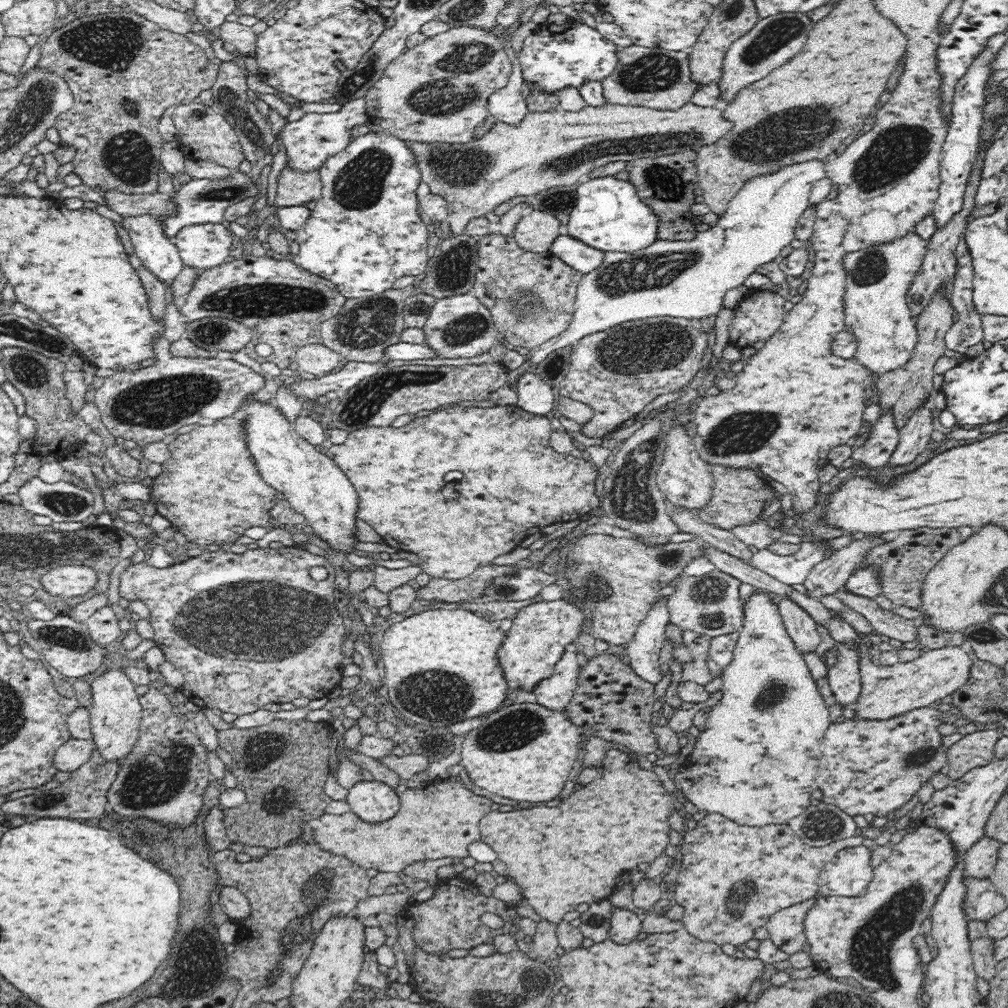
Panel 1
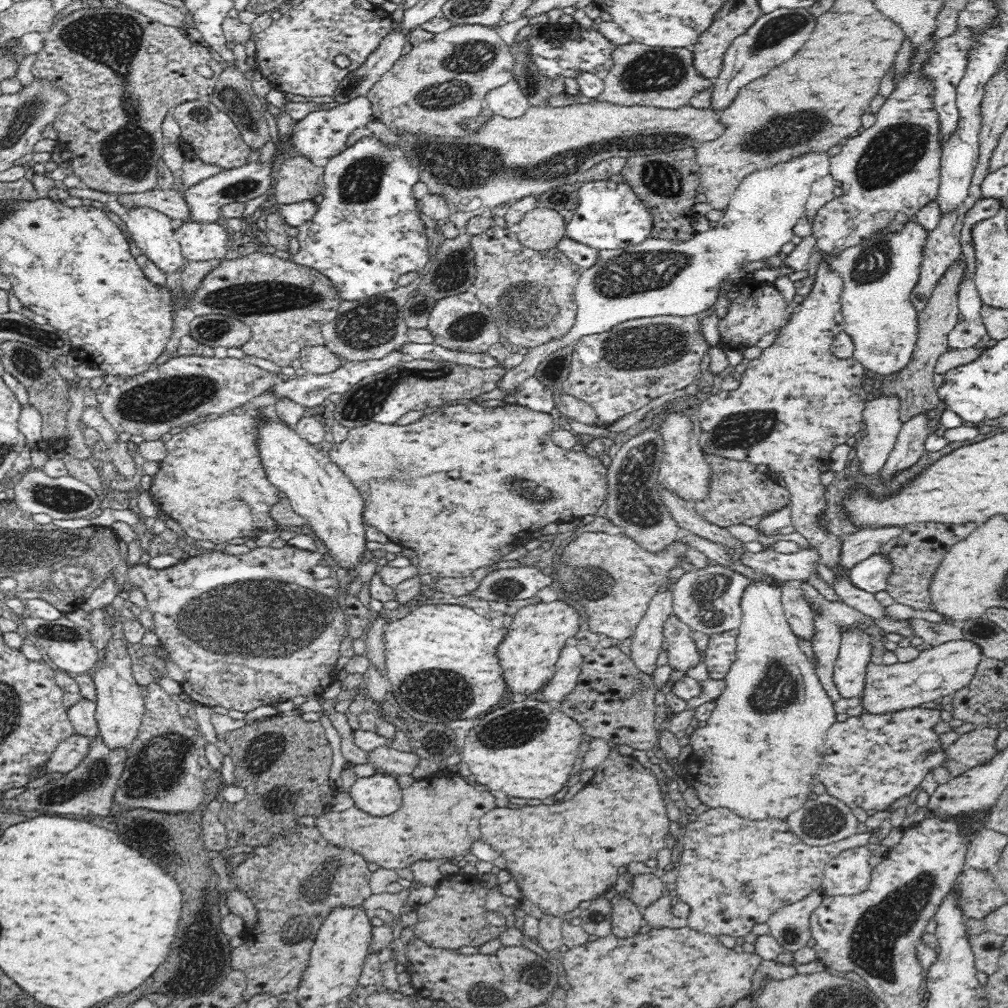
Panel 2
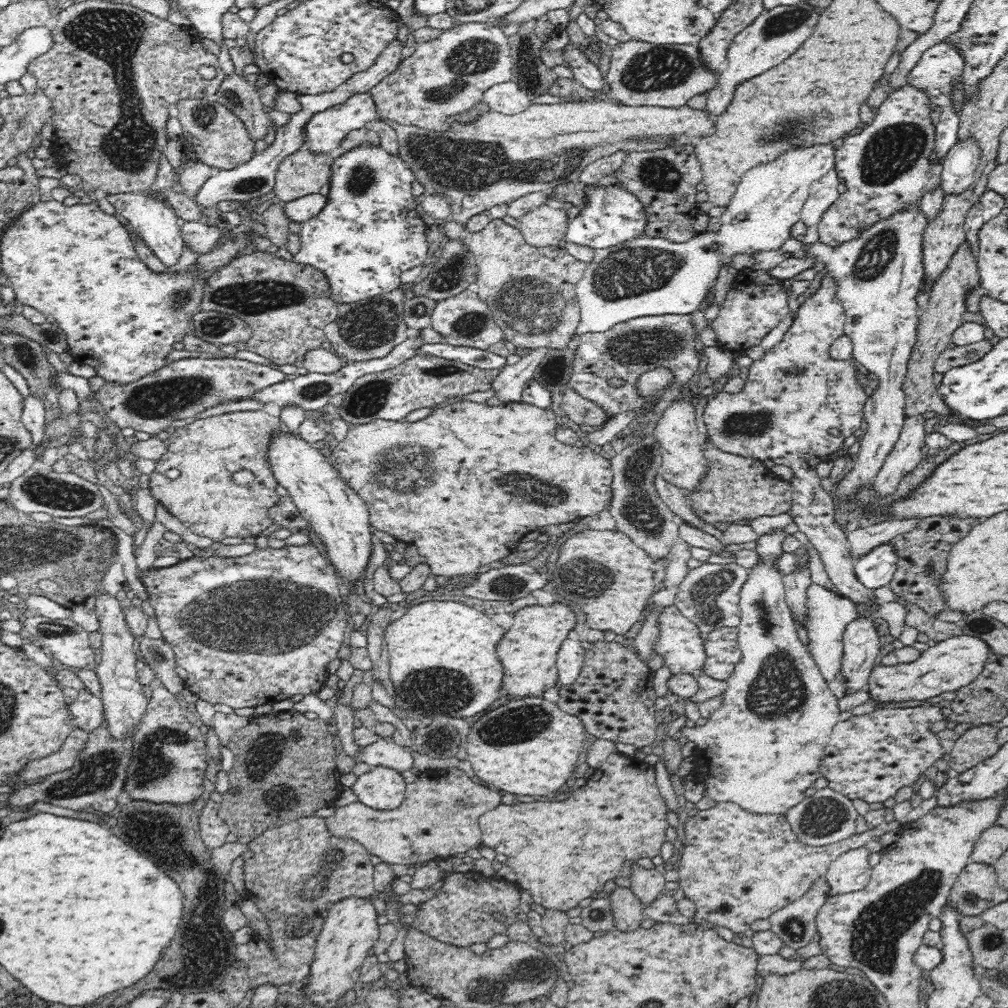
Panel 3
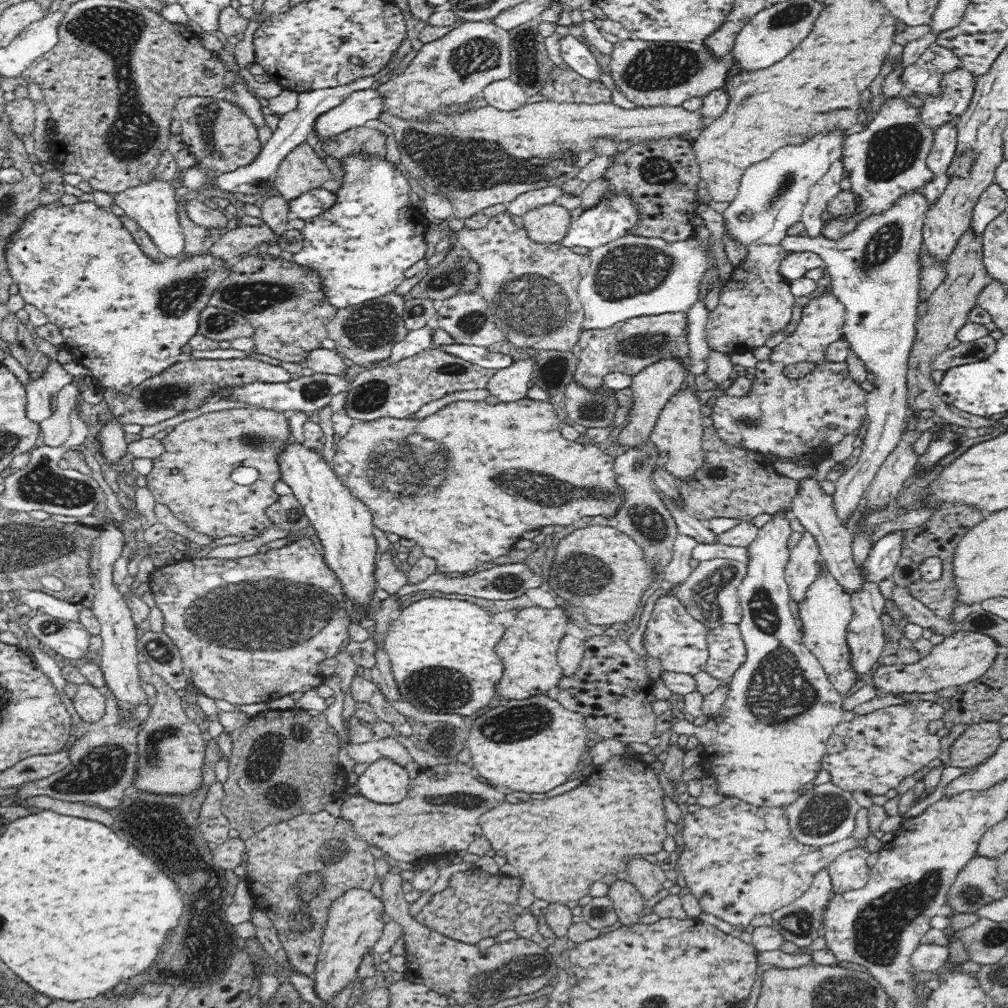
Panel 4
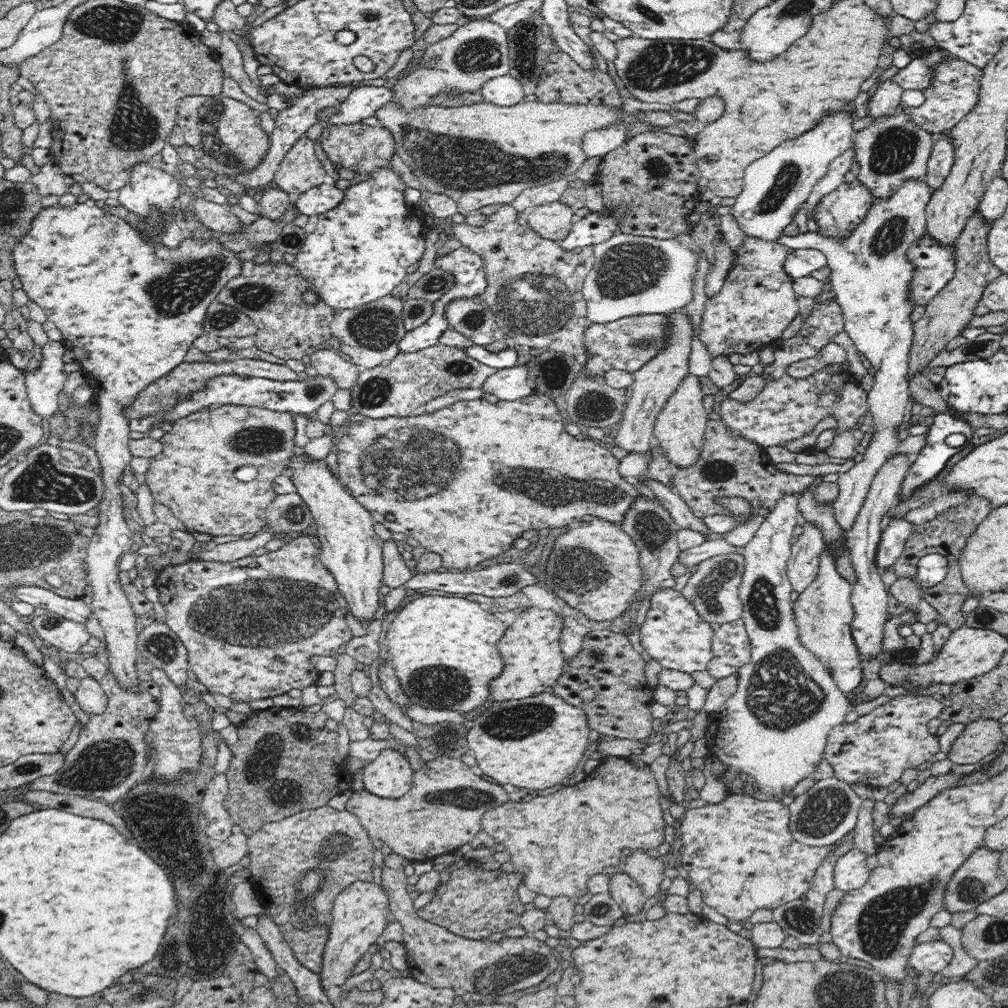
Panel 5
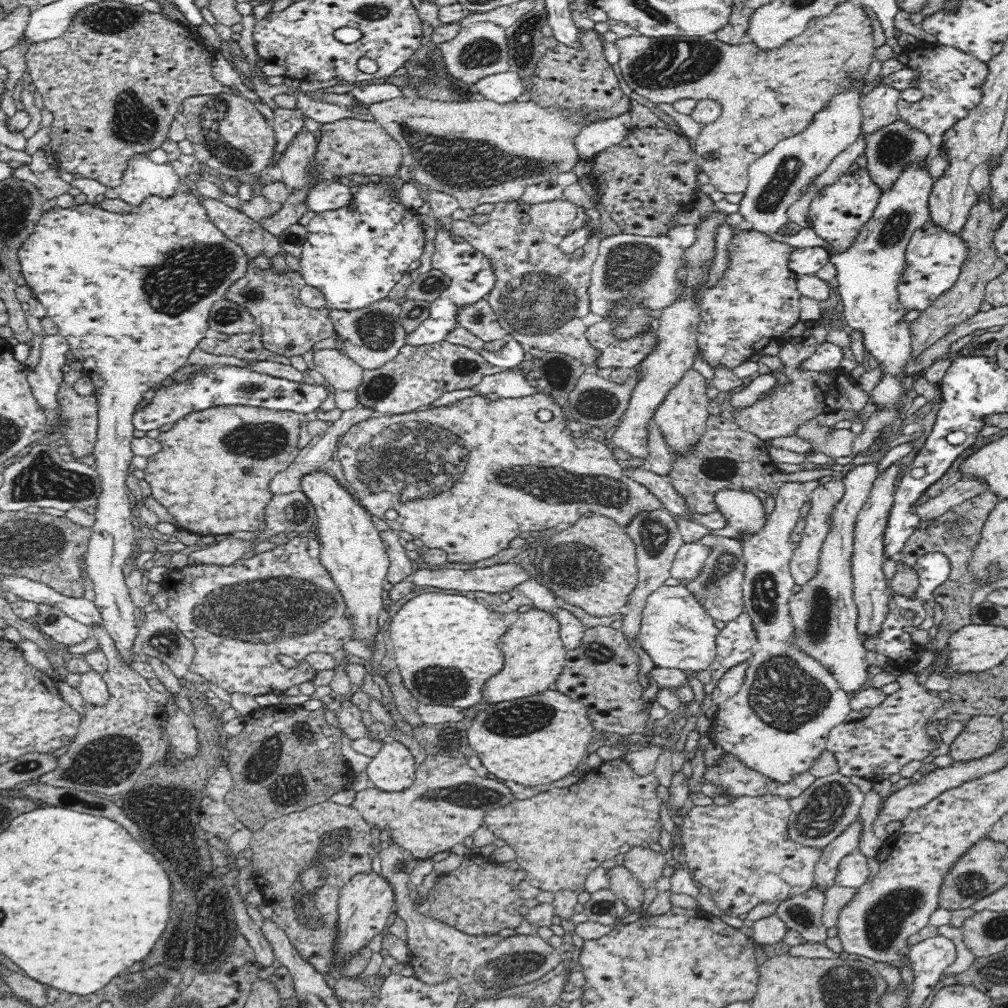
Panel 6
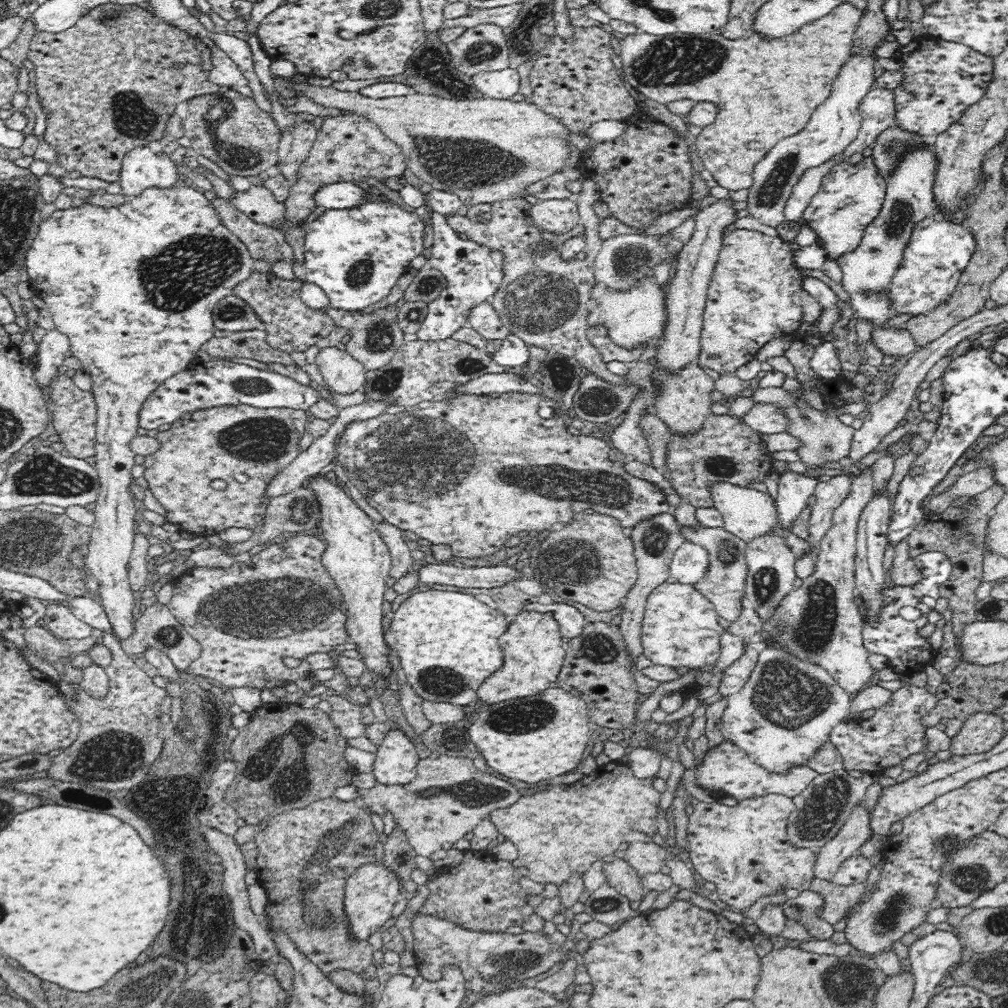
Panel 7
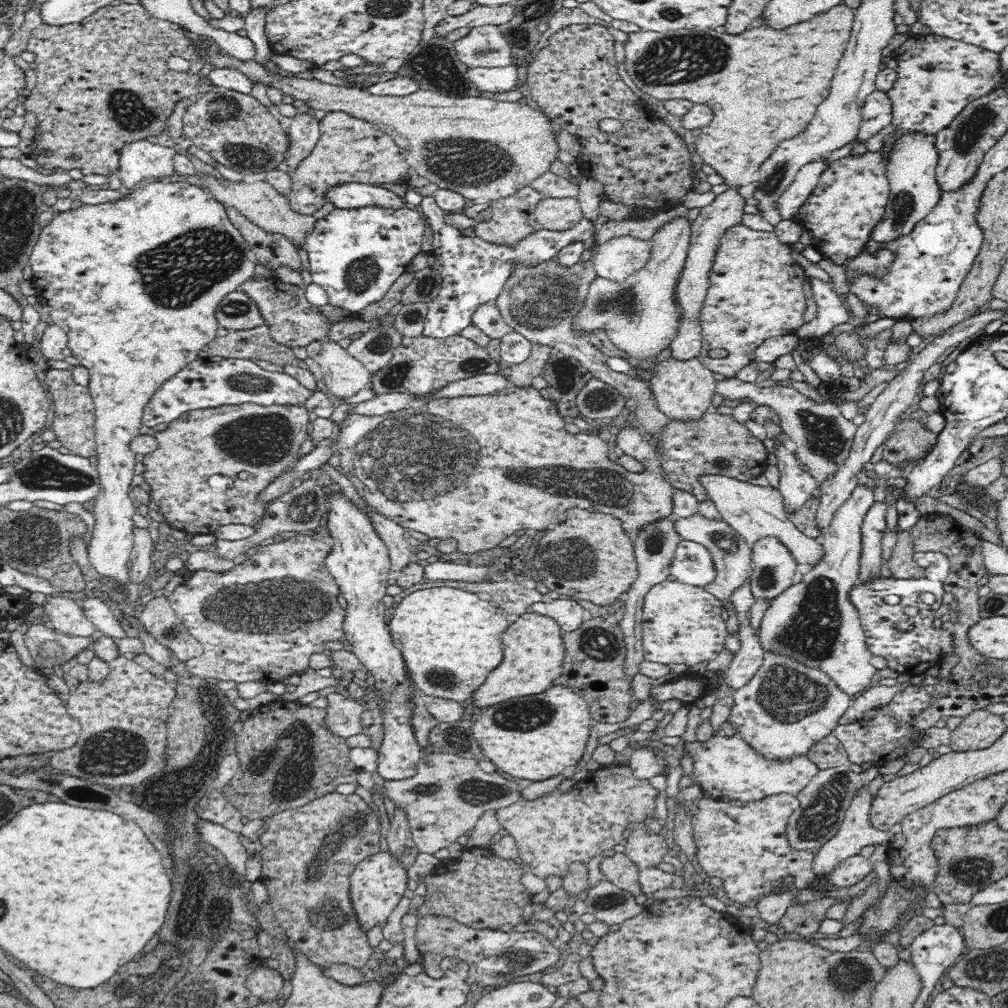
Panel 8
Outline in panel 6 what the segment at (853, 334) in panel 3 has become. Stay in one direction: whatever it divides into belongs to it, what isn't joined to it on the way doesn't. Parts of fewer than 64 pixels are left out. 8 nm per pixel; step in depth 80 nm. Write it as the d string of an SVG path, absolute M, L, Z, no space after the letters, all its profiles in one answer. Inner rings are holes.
M920 167L905 168L904 172L893 184L893 187L888 192L881 193L872 216L868 218L868 222L864 222L864 226L860 230L858 237L854 239L854 242L842 252L833 250L829 246L829 242L817 236L811 227L801 229L794 236L784 236L779 233L771 236L772 240L788 244L795 249L802 247L822 247L826 249L829 261L835 266L837 272L833 284L838 289L838 294L843 304L843 322L852 329L852 332L860 332L864 349L878 362L879 380L869 392L869 396L876 405L876 410L880 409L880 411L896 409L896 411L900 412L900 409L906 404L908 391L904 388L902 376L905 375L905 366L911 356L912 333L909 323L903 320L909 310L904 308L904 305L900 302L898 285L904 280L903 274L907 267L905 254L909 240L914 236L916 230L923 229L923 226L930 221L928 202L934 183L934 179L930 177L927 167L922 167L921 169ZM881 460L854 466L848 473L839 476L840 481L844 483L845 492L832 512L831 531L827 534L820 551L818 572L789 600L789 613L795 628L795 647L818 660L833 673L835 680L846 692L861 690L870 680L867 673L867 648L856 629L858 609L853 599L850 556L853 550L855 522L870 497L874 480L879 476L878 466Z

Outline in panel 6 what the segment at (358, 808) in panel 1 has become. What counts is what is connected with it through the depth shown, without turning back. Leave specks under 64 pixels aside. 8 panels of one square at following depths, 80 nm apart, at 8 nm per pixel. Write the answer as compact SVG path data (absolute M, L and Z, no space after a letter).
M386 740L365 771L372 787L384 792L402 792L414 782L416 769L408 747Z

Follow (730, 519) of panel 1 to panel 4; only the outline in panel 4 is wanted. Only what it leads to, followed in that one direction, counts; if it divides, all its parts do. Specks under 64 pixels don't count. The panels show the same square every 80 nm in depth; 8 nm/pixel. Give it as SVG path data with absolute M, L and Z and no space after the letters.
M709 424L706 425L706 433L703 435L703 450L705 453L704 466L691 476L687 481L681 482L680 495L684 499L685 508L696 519L701 521L714 517L739 518L742 521L751 521L760 514L776 515L780 512L791 510L793 499L799 492L799 480L790 480L776 473L771 467L767 457L748 449L728 448L717 436L716 431Z

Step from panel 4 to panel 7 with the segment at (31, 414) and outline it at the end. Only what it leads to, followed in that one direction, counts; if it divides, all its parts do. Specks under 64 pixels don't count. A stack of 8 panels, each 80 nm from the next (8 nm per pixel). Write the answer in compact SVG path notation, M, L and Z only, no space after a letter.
M56 329L46 331L41 342L37 345L37 365L34 366L34 379L40 387L42 395L49 394L49 386L60 374L59 367L70 350L68 337Z

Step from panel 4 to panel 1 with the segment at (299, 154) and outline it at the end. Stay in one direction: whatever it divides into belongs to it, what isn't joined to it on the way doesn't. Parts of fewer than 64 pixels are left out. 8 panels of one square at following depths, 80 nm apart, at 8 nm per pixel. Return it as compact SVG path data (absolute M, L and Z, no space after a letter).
M284 167L277 178L275 204L278 207L305 206L320 200L322 191L318 170L299 173Z

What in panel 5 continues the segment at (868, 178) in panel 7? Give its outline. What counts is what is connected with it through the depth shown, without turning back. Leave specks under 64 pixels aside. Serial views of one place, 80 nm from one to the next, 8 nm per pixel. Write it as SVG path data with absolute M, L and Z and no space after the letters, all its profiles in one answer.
M858 181L842 183L832 194L823 196L815 208L819 234L834 239L850 236L874 203L870 191Z

